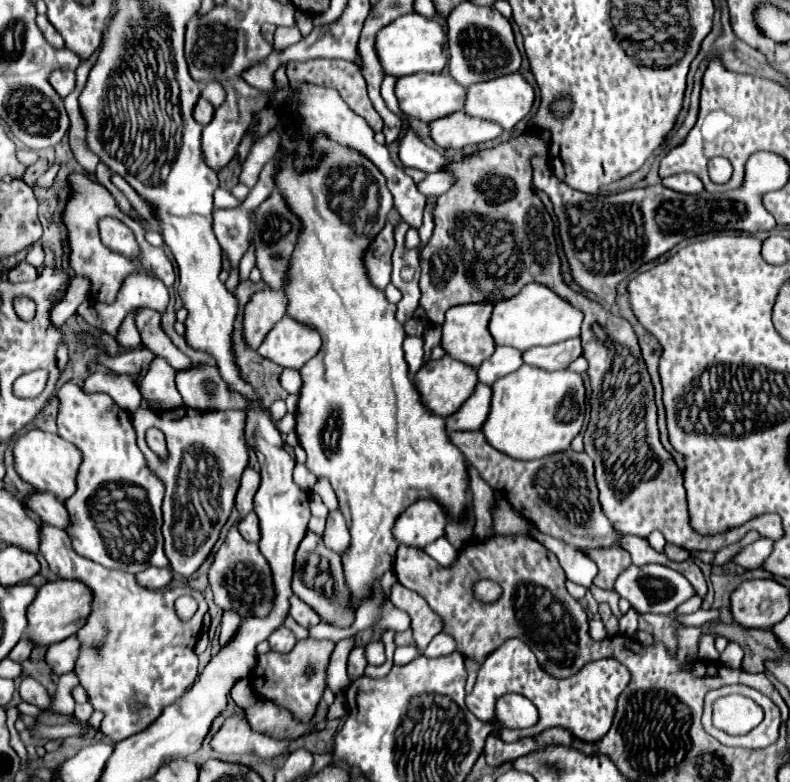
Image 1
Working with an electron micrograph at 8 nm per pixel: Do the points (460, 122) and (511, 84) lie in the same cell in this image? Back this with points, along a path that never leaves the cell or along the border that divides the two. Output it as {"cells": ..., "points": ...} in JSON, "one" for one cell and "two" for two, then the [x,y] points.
{"cells":"two","points":[[463,111],[466,112],[468,115],[479,117],[480,119],[487,119],[488,121],[499,123],[504,128],[505,134]]}

